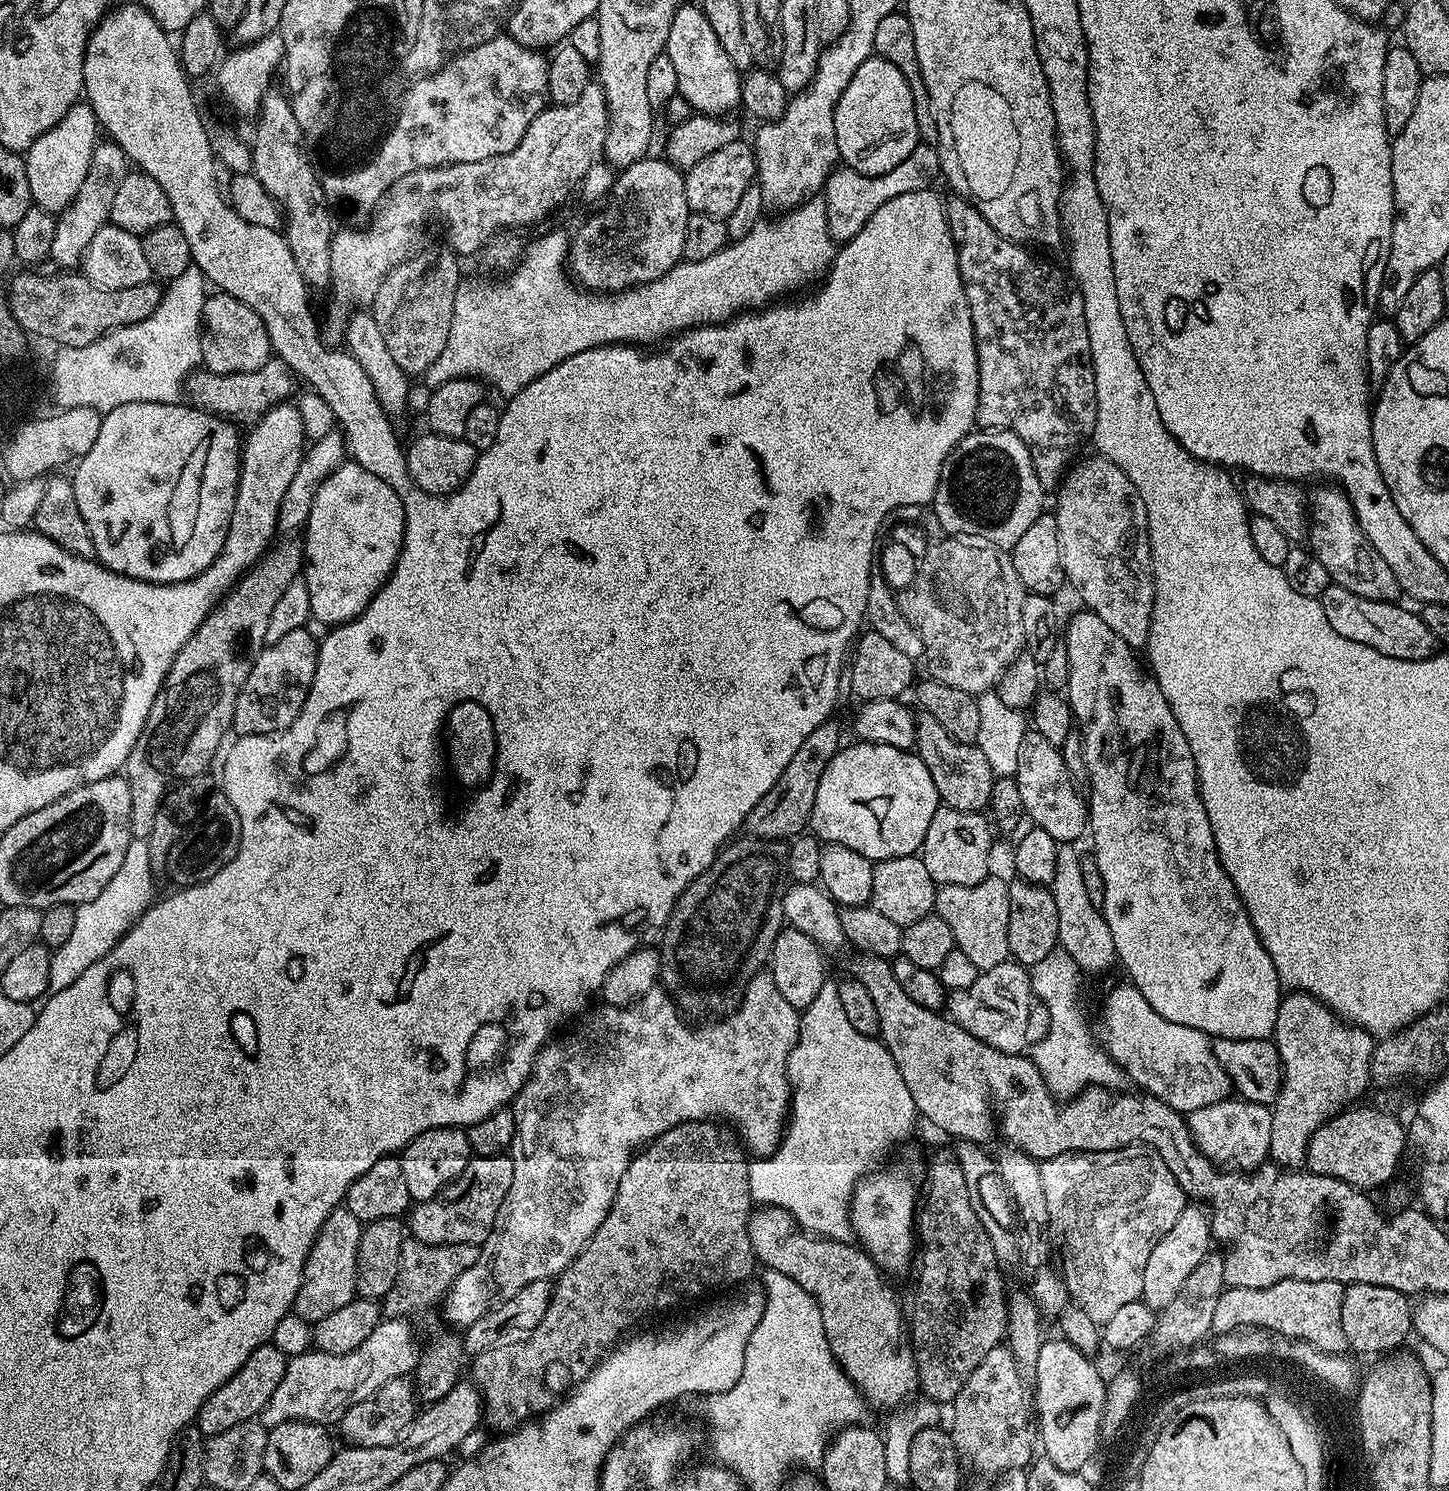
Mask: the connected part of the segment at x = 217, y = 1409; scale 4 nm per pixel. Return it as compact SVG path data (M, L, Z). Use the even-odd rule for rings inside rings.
M271 1342L258 1346L258 1350L254 1350L254 1354L246 1358L246 1362L242 1362L238 1374L234 1374L234 1378L218 1386L218 1390L214 1390L210 1398L206 1398L194 1421L195 1427L200 1429L200 1435L205 1438L217 1436L222 1434L222 1430L230 1430L230 1426L257 1419L266 1402L270 1402L278 1382L282 1382L282 1374L286 1374L288 1362L289 1357L284 1356L282 1350L276 1349Z

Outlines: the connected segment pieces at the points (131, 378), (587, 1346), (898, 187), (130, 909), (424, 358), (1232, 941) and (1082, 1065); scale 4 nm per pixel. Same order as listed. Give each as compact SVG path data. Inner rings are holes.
M195 266L187 268L185 272L178 274L178 278L167 281L158 306L154 310L154 314L150 314L150 318L142 318L140 324L131 324L125 328L114 330L112 340L105 340L104 338L104 344L98 344L94 341L96 348L88 346L88 352L92 352L92 356L88 356L88 352L80 352L80 356L76 356L76 360L64 360L64 372L60 372L60 396L64 396L64 400L72 400L72 408L95 408L97 410L117 408L123 404L129 404L132 400L134 402L162 402L163 404L177 403L185 395L188 377L197 371L202 364L200 359L200 319L202 318L202 310L206 299L204 284L206 285L206 277L200 268Z
M711 1119L688 1120L684 1124L679 1124L670 1130L666 1130L651 1144L639 1149L633 1155L632 1161L626 1166L626 1174L622 1174L622 1182L618 1182L618 1190L614 1194L614 1202L610 1206L608 1217L602 1222L602 1226L598 1226L598 1230L590 1238L590 1242L583 1251L555 1279L552 1298L548 1302L548 1309L542 1318L542 1322L538 1322L536 1329L526 1339L514 1342L510 1346L494 1346L490 1350L478 1354L471 1361L473 1376L471 1376L471 1379L476 1387L479 1388L482 1397L483 1423L485 1425L489 1424L496 1431L496 1434L513 1432L521 1424L533 1419L537 1414L549 1412L555 1404L560 1403L565 1393L575 1388L576 1385L581 1384L589 1376L593 1368L604 1359L606 1353L616 1347L621 1337L631 1333L635 1329L632 1327L643 1316L648 1316L654 1312L662 1312L666 1308L672 1308L675 1304L686 1299L687 1296L698 1296L710 1288L716 1288L722 1284L736 1284L739 1280L744 1280L751 1274L752 1267L757 1267L758 1261L752 1253L748 1234L748 1218L754 1208L748 1182L749 1161L744 1160L745 1153L739 1147L736 1149L720 1133L720 1128L721 1125Z
M923 142L916 144L894 170L881 176L867 176L858 170L847 166L837 167L828 175L828 180L822 189L822 199L826 206L826 222L832 239L837 242L846 242L866 226L866 222L890 198L898 198L898 194L914 194L926 192L933 187L932 183L941 179L940 154L931 144Z
M133 838L126 850L126 858L122 858L122 866L118 866L118 874L106 882L106 887L98 893L98 898L90 898L90 902L75 905L74 930L70 938L62 942L52 952L50 962L49 989L52 992L66 990L70 982L82 978L85 970L90 970L94 962L98 962L129 932L142 918L144 911L153 903L152 864L154 857L148 849L148 841L144 838Z
M444 250L433 260L416 259L409 258L393 268L382 286L378 286L378 294L374 294L370 305L374 322L378 322L378 330L382 330L382 339L394 362L412 378L419 372L427 373L428 367L438 362L438 354L446 350L450 318L454 318L454 298L462 283L461 261L451 251Z
M1087 610L1067 621L1062 632L1062 647L1066 650L1070 662L1070 674L1066 699L1072 709L1078 731L1083 737L1086 766L1089 768L1088 784L1092 788L1090 796L1090 836L1096 847L1094 857L1098 869L1105 882L1105 906L1102 909L1106 922L1110 926L1110 935L1114 938L1114 950L1119 967L1124 967L1127 979L1140 991L1142 998L1162 1018L1170 1022L1178 1022L1178 1026L1194 1026L1194 1030L1202 1030L1210 1038L1222 1040L1267 1040L1276 1031L1278 1022L1278 1006L1282 999L1282 985L1278 978L1278 970L1274 970L1274 962L1270 962L1270 954L1266 954L1266 946L1258 938L1254 926L1250 922L1250 914L1234 886L1234 882L1226 874L1220 861L1220 855L1214 842L1214 830L1210 826L1210 818L1206 814L1206 806L1200 797L1200 783L1194 766L1194 754L1190 754L1190 742L1186 742L1186 734L1182 734L1182 726L1178 726L1178 718L1174 718L1174 710L1170 710L1170 702L1166 702L1166 694L1158 686L1156 677L1142 663L1137 653L1098 614Z
M1057 950L1046 954L1042 962L1031 965L1032 989L1036 998L1048 1011L1048 1033L1032 1045L1030 1058L1042 1074L1046 1086L1057 1098L1079 1096L1085 1088L1093 1086L1120 1090L1125 1087L1126 1077L1123 1070L1111 1060L1103 1047L1092 1041L1088 1033L1088 1020L1080 1005L1080 967L1070 958L1070 954Z

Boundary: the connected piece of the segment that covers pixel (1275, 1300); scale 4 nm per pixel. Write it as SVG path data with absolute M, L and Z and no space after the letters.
M1286 1278L1265 1288L1225 1287L1214 1309L1212 1332L1227 1334L1246 1328L1264 1328L1289 1336L1291 1340L1307 1340L1318 1350L1329 1354L1349 1351L1346 1333L1342 1328L1342 1298L1345 1285L1338 1282L1306 1282Z

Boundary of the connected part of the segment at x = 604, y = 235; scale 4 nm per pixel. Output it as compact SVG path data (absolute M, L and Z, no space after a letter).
M652 159L639 160L634 162L634 166L623 169L613 179L612 191L602 204L604 209L594 213L576 233L571 233L566 267L571 279L581 289L595 290L600 294L615 294L625 288L636 288L640 284L654 282L684 260L686 222L690 215L684 172L675 164L669 164L667 159Z

